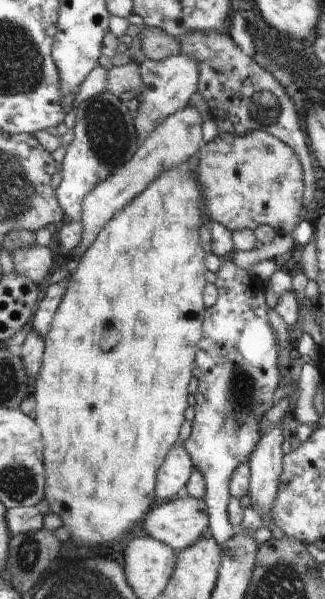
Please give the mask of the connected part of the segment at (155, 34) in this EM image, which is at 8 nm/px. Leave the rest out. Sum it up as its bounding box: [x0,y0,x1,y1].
[138,25,181,61]

